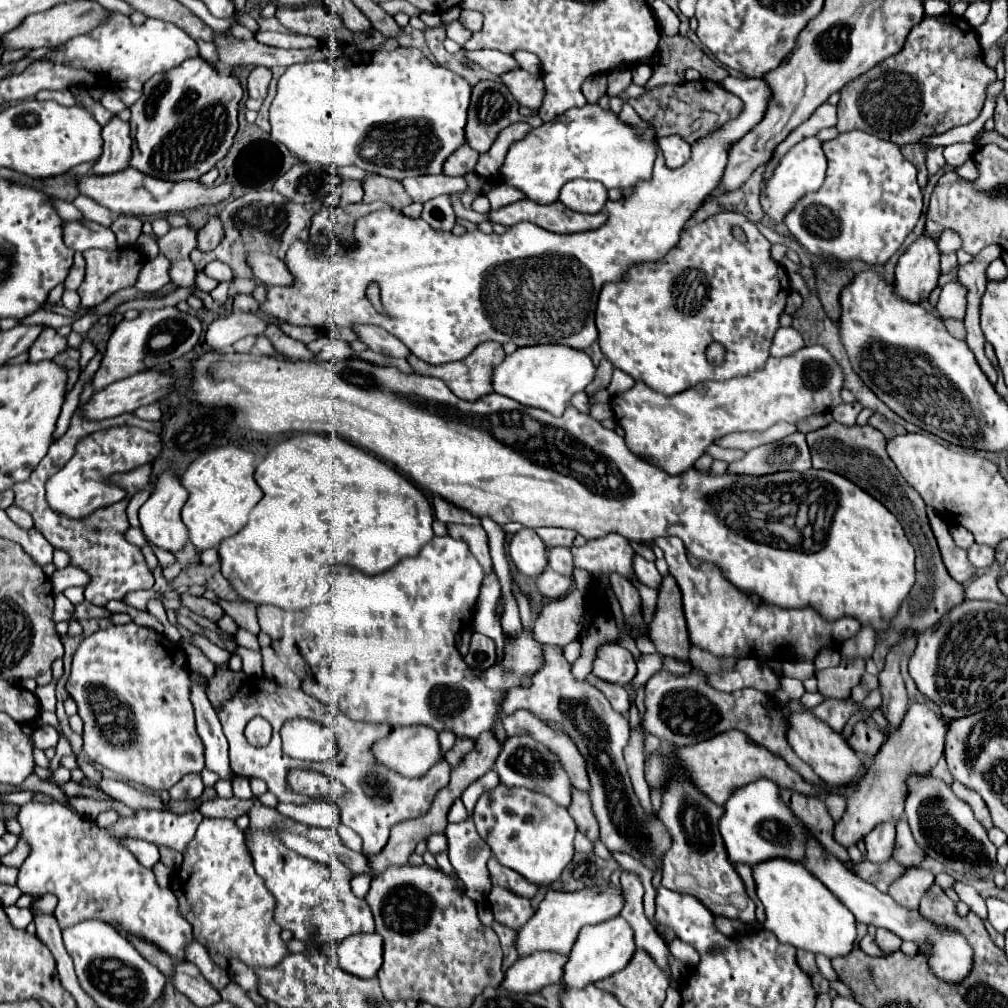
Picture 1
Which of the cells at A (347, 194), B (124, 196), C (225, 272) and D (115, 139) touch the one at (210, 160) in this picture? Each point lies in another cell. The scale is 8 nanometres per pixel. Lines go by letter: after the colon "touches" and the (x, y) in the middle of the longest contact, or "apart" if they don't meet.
A: apart
B: touches (158, 178)
C: apart
D: touches (131, 143)

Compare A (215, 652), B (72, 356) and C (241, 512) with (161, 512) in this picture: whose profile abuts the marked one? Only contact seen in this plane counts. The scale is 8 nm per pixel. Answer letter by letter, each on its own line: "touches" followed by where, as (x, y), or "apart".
A: apart
B: apart
C: touches (182, 508)

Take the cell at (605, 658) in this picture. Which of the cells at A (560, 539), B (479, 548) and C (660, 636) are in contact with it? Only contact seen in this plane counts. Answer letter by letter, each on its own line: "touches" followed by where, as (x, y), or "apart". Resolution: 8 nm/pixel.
A: apart
B: apart
C: apart

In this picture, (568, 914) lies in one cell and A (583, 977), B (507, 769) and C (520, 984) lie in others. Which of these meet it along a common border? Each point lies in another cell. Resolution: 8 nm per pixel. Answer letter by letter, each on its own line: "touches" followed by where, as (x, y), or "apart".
A: touches (590, 925)
B: apart
C: touches (544, 951)

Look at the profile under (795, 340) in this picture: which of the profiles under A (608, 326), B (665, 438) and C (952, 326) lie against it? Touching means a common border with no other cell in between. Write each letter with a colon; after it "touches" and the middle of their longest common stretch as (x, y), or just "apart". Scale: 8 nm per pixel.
A: touches (772, 341)
B: touches (787, 355)
C: apart

